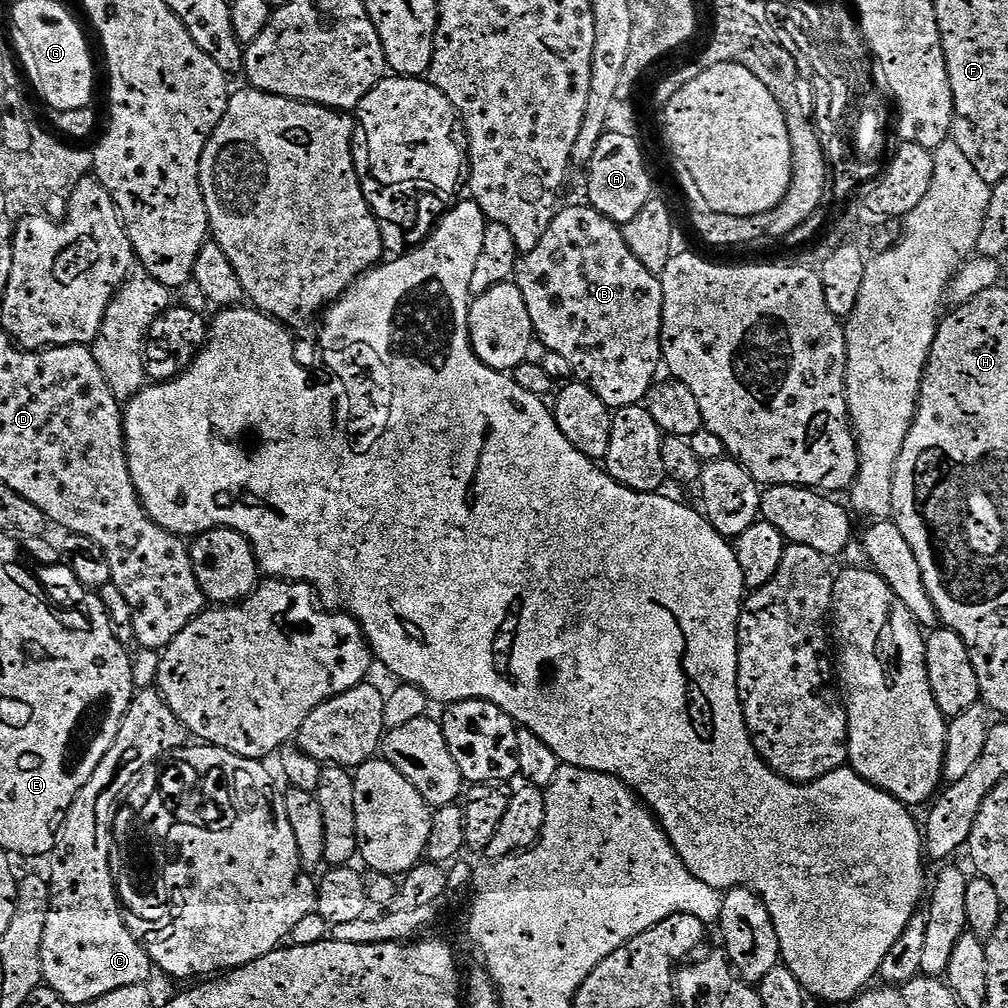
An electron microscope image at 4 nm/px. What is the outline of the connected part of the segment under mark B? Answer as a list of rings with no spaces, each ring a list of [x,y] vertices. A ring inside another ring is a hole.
[[[591,206],[583,207],[561,207],[553,215],[546,234],[542,234],[542,242],[538,242],[538,246],[534,246],[534,250],[525,252],[519,257],[514,273],[514,283],[518,286],[518,290],[522,290],[522,298],[526,300],[526,310],[530,310],[530,322],[532,323],[535,339],[541,340],[545,344],[547,351],[560,354],[566,358],[566,362],[569,363],[571,368],[571,375],[579,383],[584,384],[590,390],[594,390],[594,394],[598,394],[598,398],[602,398],[602,402],[608,405],[609,409],[629,408],[630,405],[640,404],[645,399],[649,388],[654,383],[652,375],[655,374],[656,367],[659,369],[662,364],[660,354],[662,286],[660,285],[659,275],[646,270],[646,266],[642,266],[642,262],[638,262],[638,258],[634,258],[634,254],[624,241],[621,225],[615,224],[613,220],[606,218],[602,214],[598,214],[598,210],[594,210]]]

